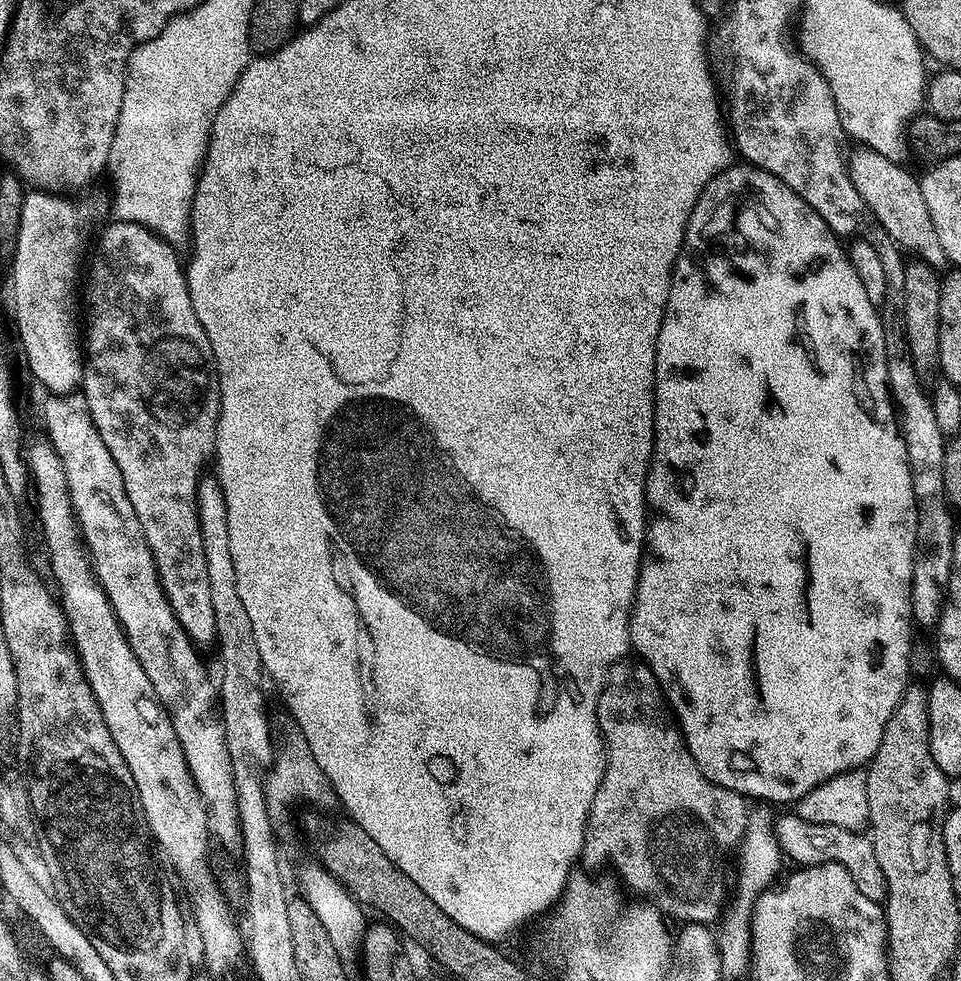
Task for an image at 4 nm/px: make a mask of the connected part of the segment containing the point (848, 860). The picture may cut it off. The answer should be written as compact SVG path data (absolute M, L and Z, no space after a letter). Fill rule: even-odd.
M796 814L784 816L780 821L775 821L774 831L779 851L783 855L785 852L793 860L793 865L837 864L851 874L858 890L862 890L866 898L880 902L887 897L888 883L884 881L882 870L872 853L871 839L867 835L840 828L836 824L815 824L804 821Z

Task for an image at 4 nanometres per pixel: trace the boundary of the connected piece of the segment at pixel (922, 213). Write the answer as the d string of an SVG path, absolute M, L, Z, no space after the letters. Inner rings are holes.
M856 146L852 157L846 160L848 176L854 182L854 190L861 196L865 209L884 227L884 232L896 244L910 248L919 259L933 266L945 263L942 242L938 242L938 234L934 230L934 222L930 218L930 210L926 206L926 198L920 189L920 180L912 177L904 169L903 163L886 158L870 148Z

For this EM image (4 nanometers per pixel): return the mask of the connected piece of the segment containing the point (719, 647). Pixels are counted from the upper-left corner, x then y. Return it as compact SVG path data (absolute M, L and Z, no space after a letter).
M736 166L729 167L726 173L728 181L725 184L717 183L691 212L688 229L682 237L680 257L677 258L676 267L672 270L672 289L668 292L668 305L664 308L662 326L656 343L656 391L654 393L656 409L652 426L655 463L657 460L662 467L668 469L665 472L649 471L644 482L645 493L649 497L656 496L656 508L664 512L664 545L660 548L660 556L664 560L645 559L641 563L640 576L636 579L636 595L628 617L628 639L634 652L636 648L637 654L640 655L637 657L647 664L648 669L660 683L660 690L664 693L678 721L684 745L694 758L698 770L702 770L707 780L726 790L737 792L742 797L751 798L753 801L754 799L769 800L772 804L795 805L804 795L818 785L826 783L828 779L842 775L844 772L863 769L867 765L878 750L878 742L882 742L886 722L890 722L890 714L896 709L901 694L909 683L908 655L912 652L912 628L914 629L911 586L912 564L916 560L917 552L916 504L906 446L900 435L897 410L893 405L892 394L889 392L886 338L884 337L885 321L881 314L879 316L876 313L879 312L877 305L872 304L870 298L866 298L866 289L862 286L854 266L850 266L845 245L836 244L838 236L828 228L827 222L802 197L794 194L794 190L786 186L786 182L774 178L774 174L761 168L743 167L740 169L736 169Z

